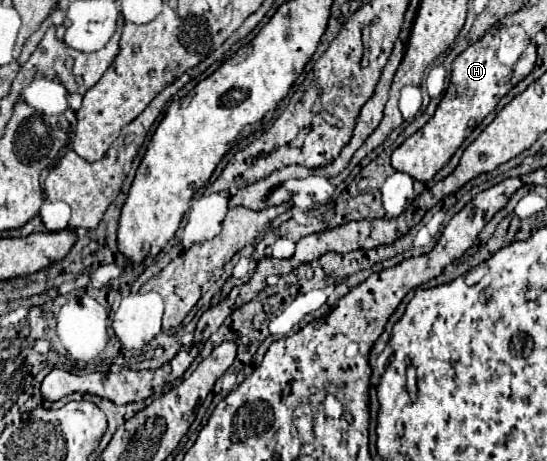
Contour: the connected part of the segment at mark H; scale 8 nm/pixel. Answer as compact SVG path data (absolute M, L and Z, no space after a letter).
M497 27L487 31L477 43L469 45L461 55L455 57L451 69L449 87L435 111L423 129L405 139L391 155L391 167L395 171L411 175L415 181L429 181L433 175L451 159L457 147L469 137L469 133L497 107L499 99L519 81L519 75L513 69L505 67L497 57L499 33Z

